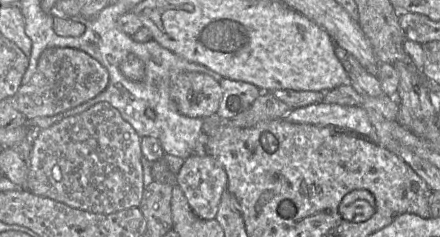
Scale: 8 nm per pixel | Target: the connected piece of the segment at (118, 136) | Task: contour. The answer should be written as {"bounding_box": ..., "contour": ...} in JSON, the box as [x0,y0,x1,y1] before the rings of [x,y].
{"bounding_box":[26,102,144,214],"contour":[[[108,102],[96,103],[80,114],[64,117],[49,128],[39,130],[34,138],[26,189],[72,208],[97,214],[139,207],[144,191],[140,139],[133,127]]]}

